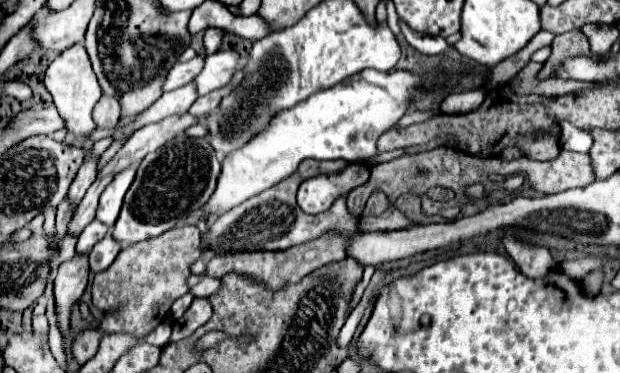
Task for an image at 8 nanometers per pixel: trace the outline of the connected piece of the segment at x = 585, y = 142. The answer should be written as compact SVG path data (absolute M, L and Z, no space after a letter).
M562 120L560 122L562 128L562 148L564 150L574 150L574 152L588 152L592 148L592 134L586 130L578 130L570 123Z

